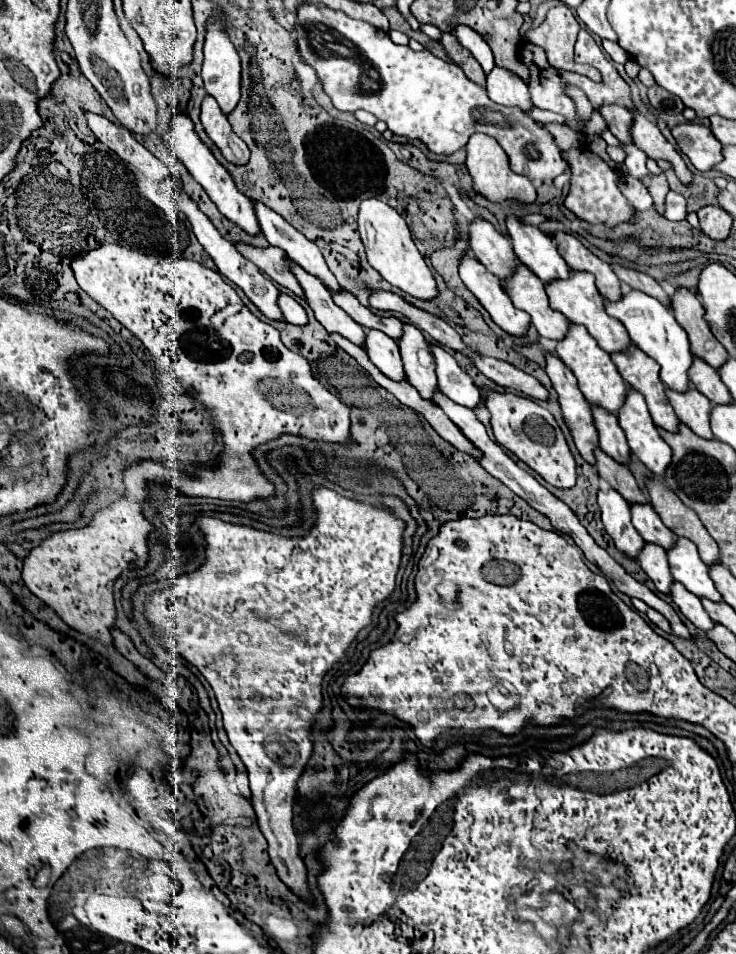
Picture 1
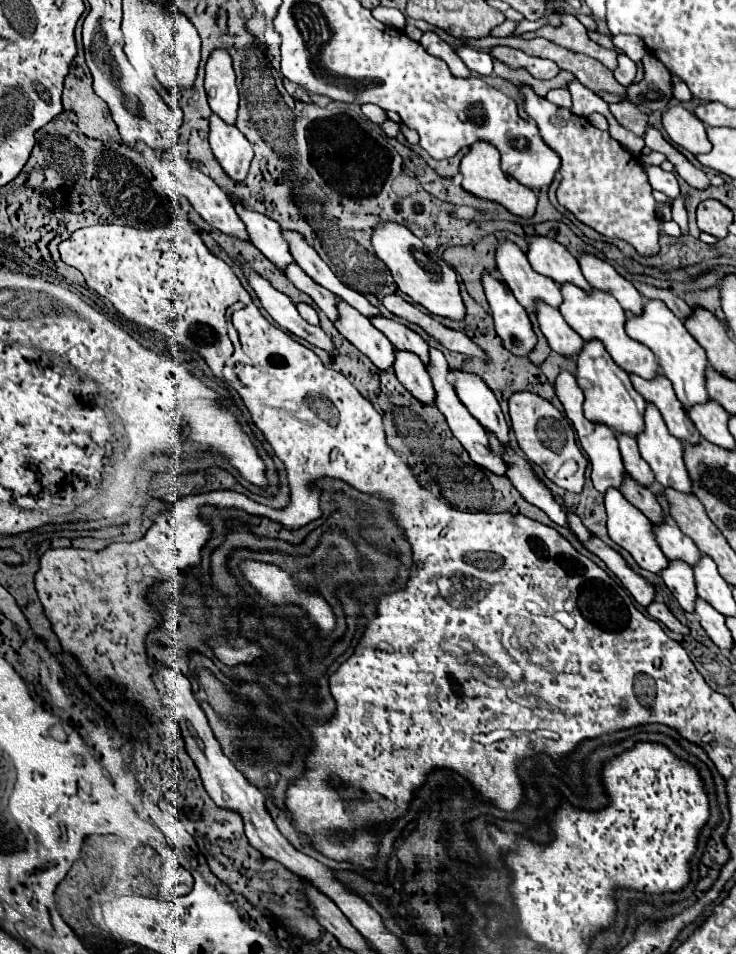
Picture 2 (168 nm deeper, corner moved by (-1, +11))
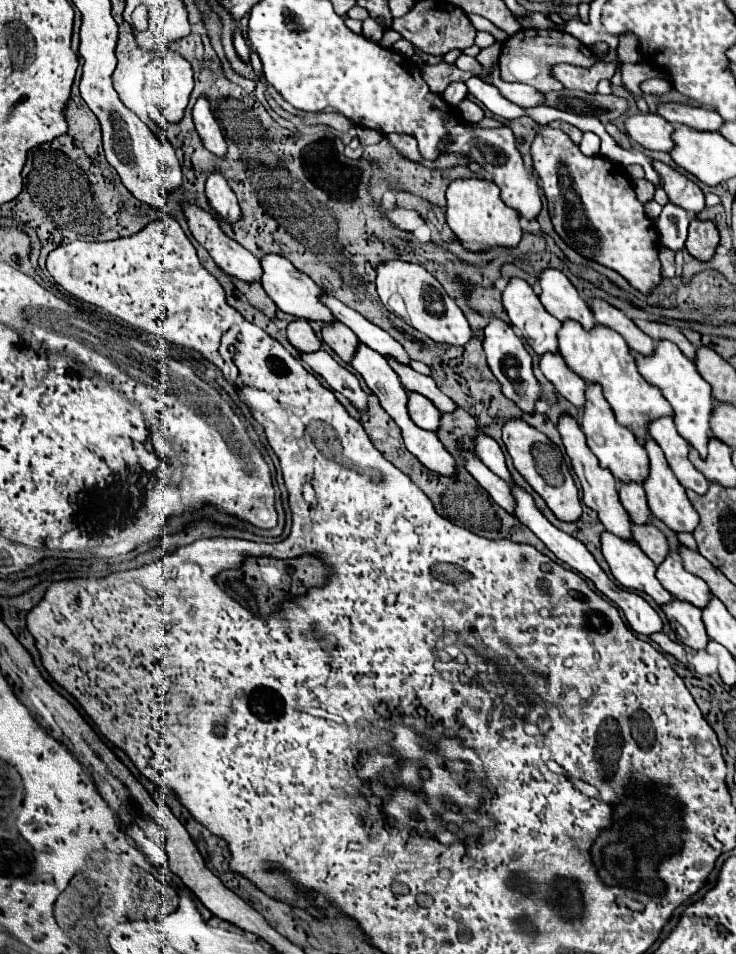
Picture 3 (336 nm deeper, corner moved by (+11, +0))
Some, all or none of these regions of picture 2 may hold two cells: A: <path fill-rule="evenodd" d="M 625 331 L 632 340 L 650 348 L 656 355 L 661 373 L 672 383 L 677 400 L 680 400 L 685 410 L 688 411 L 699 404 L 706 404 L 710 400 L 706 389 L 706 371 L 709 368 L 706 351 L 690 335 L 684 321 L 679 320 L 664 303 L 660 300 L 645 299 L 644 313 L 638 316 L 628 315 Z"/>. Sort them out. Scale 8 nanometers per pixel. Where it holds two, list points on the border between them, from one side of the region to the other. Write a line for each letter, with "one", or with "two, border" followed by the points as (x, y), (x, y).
A: one

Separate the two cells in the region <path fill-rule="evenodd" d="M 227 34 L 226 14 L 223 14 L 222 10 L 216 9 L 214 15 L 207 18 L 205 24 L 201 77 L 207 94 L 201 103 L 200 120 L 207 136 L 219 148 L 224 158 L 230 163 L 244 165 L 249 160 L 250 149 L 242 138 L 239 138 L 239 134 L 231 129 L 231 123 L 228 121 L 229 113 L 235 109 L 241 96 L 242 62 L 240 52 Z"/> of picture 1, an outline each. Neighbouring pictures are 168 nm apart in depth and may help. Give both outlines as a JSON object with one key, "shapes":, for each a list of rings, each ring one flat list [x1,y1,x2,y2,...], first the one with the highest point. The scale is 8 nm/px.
{"shapes":[[[216,9,214,15,207,18,205,24,204,60,201,77,206,93,215,98,223,114,229,115,237,106,241,96,242,62,240,52,227,34,226,14,223,14,222,10]],[[205,95,201,103,201,124,204,130,216,145,224,158,236,165,247,164,250,156,250,149,246,143,239,138,239,134,231,129,228,114,223,114,218,103,212,95]]]}

